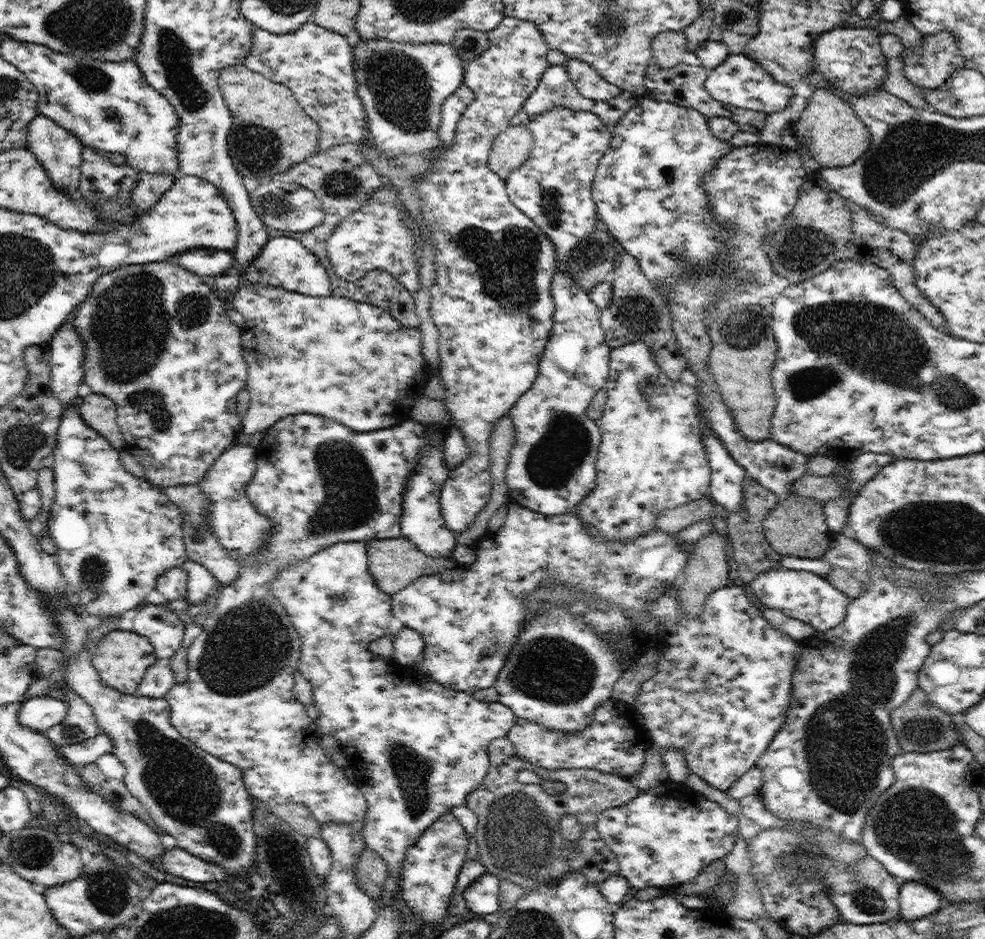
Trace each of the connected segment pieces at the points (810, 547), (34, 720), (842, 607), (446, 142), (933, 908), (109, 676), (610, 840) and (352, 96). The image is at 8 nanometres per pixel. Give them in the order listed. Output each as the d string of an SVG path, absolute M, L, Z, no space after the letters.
M798 495L779 500L763 520L763 533L770 546L781 556L821 559L829 551L830 541L836 536L827 525L823 505L815 498Z
M59 695L36 696L24 700L19 710L19 722L38 732L46 732L56 726L67 713L67 704Z
M778 568L759 574L749 583L752 594L766 606L781 610L786 616L797 618L813 626L816 631L828 631L842 623L851 598L834 588L826 579L807 571Z
M461 85L456 93L447 98L441 108L439 135L441 146L450 146L456 136L456 127L462 113L468 108L475 95L468 86Z
M901 882L899 904L902 918L920 920L936 913L944 906L944 898L931 886L923 882Z
M114 629L106 633L94 647L91 661L100 678L112 688L124 694L134 694L146 674L147 668L157 660L149 638L137 632Z
M664 782L658 787L639 791L636 799L628 804L604 810L598 815L597 830L602 841L616 854L619 874L631 887L675 889L696 878L706 866L715 860L723 859L740 837L738 819L728 813L718 802L707 800L702 794L694 792L685 783Z
M306 22L298 30L281 35L254 26L252 48L243 63L294 92L304 112L319 123L318 151L365 140L368 127L363 102L356 94L355 56L344 35L315 22Z

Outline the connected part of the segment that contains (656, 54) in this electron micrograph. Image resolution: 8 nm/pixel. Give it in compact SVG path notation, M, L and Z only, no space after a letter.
M668 31L657 34L652 41L652 61L662 68L672 68L684 60L687 38L683 31Z

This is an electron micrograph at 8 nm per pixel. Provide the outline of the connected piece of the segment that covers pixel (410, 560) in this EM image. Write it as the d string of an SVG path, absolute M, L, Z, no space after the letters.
M404 536L372 539L366 540L366 542L370 574L374 577L380 590L389 595L402 590L405 586L408 586L411 582L425 574L438 574L447 570L456 571L456 569L460 569L450 557L437 558L420 552L416 545Z

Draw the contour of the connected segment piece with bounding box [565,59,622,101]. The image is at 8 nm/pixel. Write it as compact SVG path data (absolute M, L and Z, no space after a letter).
M569 59L566 62L567 71L572 84L584 98L604 101L621 94L618 86L606 82L587 62Z

